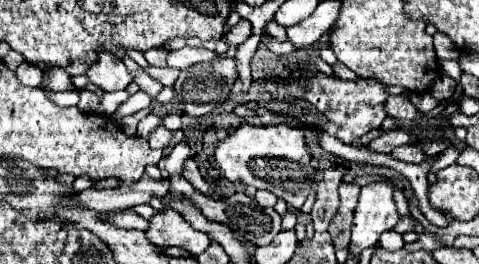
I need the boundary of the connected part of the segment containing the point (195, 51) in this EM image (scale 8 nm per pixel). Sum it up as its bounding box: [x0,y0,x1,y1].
[166,46,218,70]

